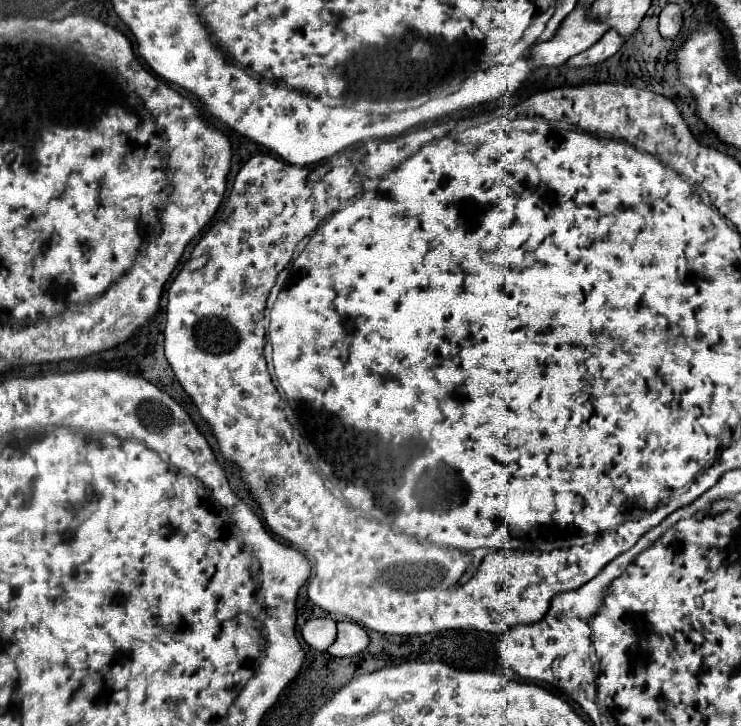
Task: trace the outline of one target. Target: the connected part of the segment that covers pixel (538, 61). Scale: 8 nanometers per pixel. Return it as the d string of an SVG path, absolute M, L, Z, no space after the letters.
M580 4L576 10L572 10L570 16L564 18L554 38L548 42L534 44L530 48L530 62L536 68L542 66L560 66L568 58L588 50L588 46L596 44L602 34L608 30L606 24L600 24L596 20L588 18L588 8L582 8Z

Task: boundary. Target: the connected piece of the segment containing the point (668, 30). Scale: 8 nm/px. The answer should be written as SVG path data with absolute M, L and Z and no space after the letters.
M666 4L660 12L660 34L674 38L682 28L682 10L678 4Z

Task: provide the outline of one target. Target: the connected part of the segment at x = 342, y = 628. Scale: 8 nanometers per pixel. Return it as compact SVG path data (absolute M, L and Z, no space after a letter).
M338 622L338 636L328 648L332 656L354 656L368 646L368 634L354 622Z

